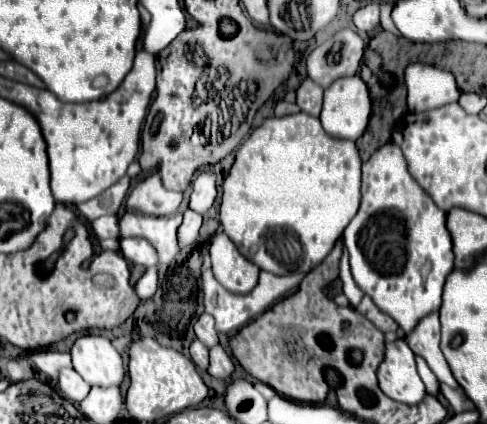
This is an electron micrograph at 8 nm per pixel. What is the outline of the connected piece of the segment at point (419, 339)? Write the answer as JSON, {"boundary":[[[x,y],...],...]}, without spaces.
{"boundary":[[[430,314],[424,324],[420,324],[416,328],[416,332],[412,332],[408,338],[406,338],[408,346],[412,348],[414,354],[422,356],[430,370],[436,374],[438,382],[440,384],[448,384],[450,388],[460,388],[458,382],[454,380],[448,364],[446,364],[446,358],[440,350],[440,322],[438,322],[438,314]]]}

